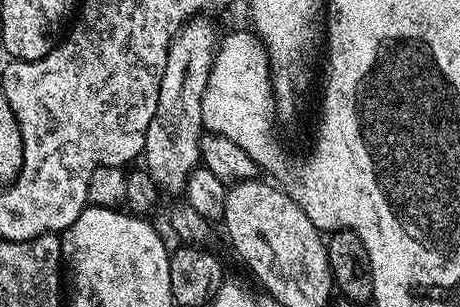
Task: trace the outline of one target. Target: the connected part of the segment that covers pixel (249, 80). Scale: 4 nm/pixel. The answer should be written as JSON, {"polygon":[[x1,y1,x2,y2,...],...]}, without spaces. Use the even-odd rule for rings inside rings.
{"polygon":[[233,31,224,38,228,44,225,44,224,52,213,57,206,90,202,94,203,124,211,135,232,139,238,138,238,134,246,134,256,122,268,120,272,90,268,58,256,34,249,32,246,36,238,36],[236,80,240,80,240,84,236,84]]}

